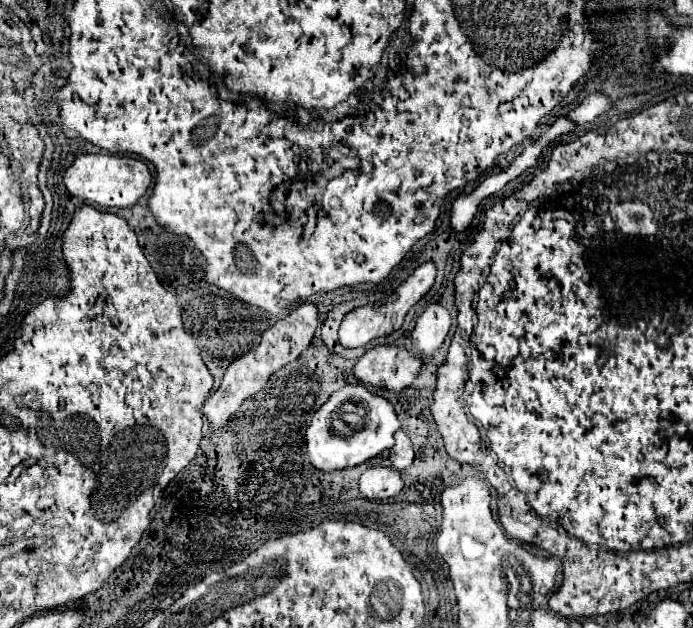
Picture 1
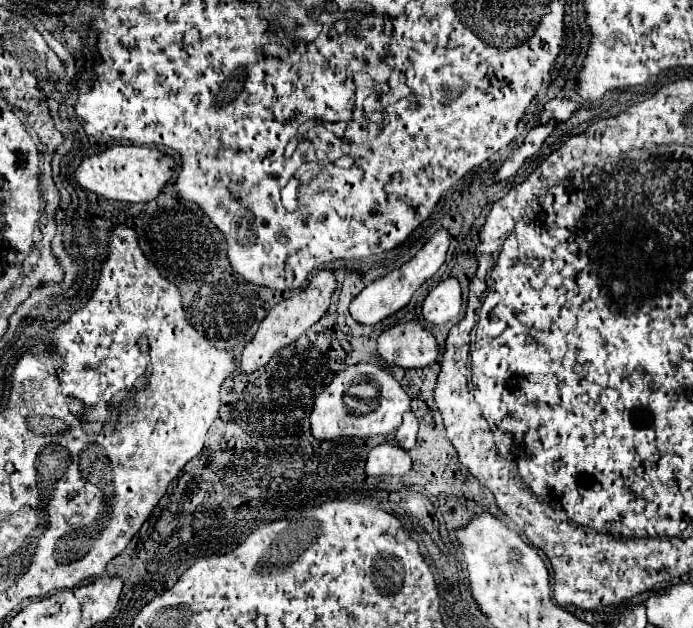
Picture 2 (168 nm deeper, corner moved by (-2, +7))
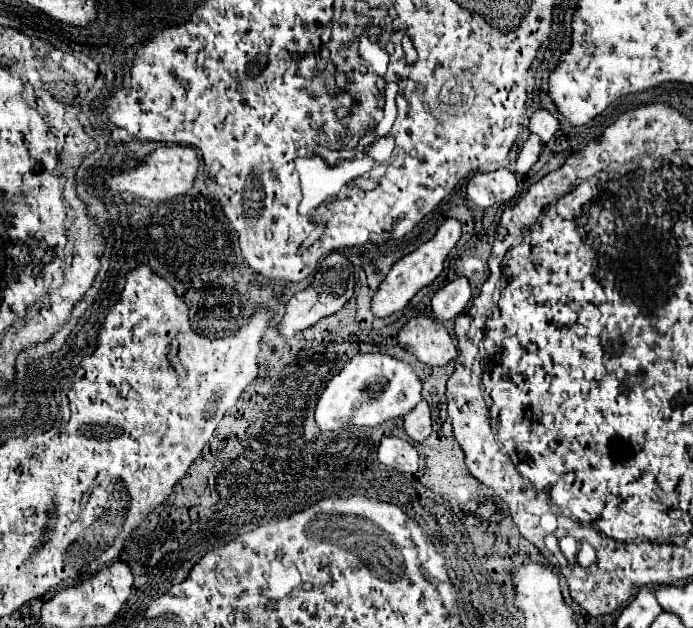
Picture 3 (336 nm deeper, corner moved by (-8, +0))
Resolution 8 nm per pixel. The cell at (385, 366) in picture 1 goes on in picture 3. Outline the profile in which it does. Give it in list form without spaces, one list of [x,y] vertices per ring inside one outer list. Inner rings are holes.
[[[431,317],[409,319],[397,335],[397,345],[411,351],[411,355],[427,367],[443,367],[457,357],[451,335]]]

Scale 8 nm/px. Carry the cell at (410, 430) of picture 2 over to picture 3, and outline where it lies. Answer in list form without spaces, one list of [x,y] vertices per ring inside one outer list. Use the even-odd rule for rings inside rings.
[[[421,401],[411,413],[407,413],[407,417],[403,417],[403,421],[405,421],[407,439],[411,439],[415,443],[421,443],[431,433],[429,405],[425,401]]]

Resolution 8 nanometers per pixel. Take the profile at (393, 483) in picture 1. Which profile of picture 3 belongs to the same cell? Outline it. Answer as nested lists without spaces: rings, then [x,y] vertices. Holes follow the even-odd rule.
[[[383,437],[379,445],[379,461],[403,473],[415,473],[419,467],[415,447],[399,437]]]

